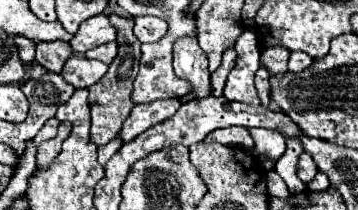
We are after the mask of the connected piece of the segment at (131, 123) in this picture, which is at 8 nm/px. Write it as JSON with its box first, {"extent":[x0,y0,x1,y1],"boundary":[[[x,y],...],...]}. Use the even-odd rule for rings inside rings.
{"extent":[118,98,180,144],"boundary":[[[176,98],[156,100],[156,102],[134,106],[132,114],[126,118],[126,122],[124,122],[124,126],[122,126],[120,134],[118,134],[122,144],[134,140],[138,134],[148,130],[150,126],[168,120],[170,116],[176,114],[178,108],[180,108],[180,100],[176,100]]]}

